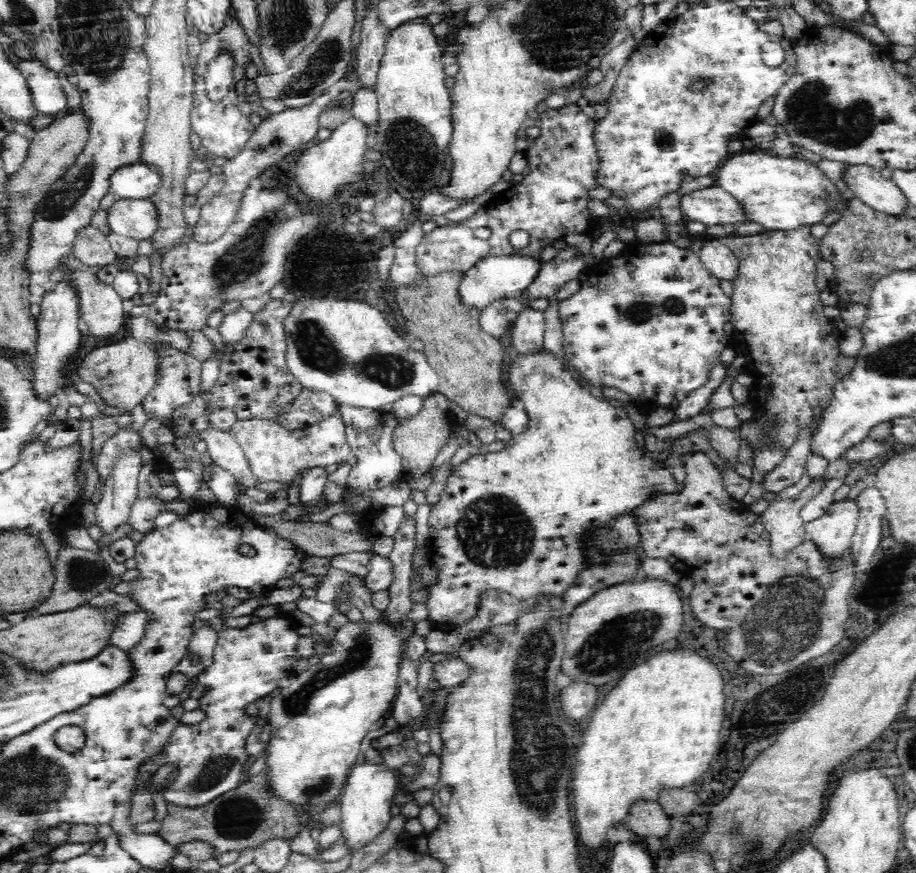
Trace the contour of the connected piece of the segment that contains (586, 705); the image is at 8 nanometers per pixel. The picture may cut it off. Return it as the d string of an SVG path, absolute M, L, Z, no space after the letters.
M572 682L560 690L560 698L565 717L579 722L595 708L598 688L586 682Z

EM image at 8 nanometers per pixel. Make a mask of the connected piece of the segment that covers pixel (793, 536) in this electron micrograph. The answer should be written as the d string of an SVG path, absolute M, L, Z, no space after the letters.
M820 478L812 482L795 498L784 500L777 497L761 514L766 532L770 533L770 554L783 555L791 550L802 539L808 539L809 534L804 529L805 522L800 518L800 508L812 500L826 484L826 479Z

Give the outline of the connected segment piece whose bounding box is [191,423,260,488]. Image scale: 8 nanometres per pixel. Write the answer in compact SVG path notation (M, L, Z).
M209 423L208 427L199 433L198 436L192 433L191 437L194 441L206 442L213 464L227 470L237 482L243 483L247 488L254 488L260 484L260 481L255 480L253 474L249 472L247 458L239 448L238 441L228 430L224 431Z

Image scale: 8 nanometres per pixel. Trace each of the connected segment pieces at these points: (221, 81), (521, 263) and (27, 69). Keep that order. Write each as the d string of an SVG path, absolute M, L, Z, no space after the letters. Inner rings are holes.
M222 51L207 64L205 72L205 93L214 102L232 95L232 76L236 61L230 51Z
M488 255L466 270L460 282L460 297L466 304L481 312L500 298L520 298L522 291L534 282L544 261L528 255Z
M22 59L15 68L26 80L31 106L38 114L58 117L68 111L66 93L58 72L47 68L36 59Z

